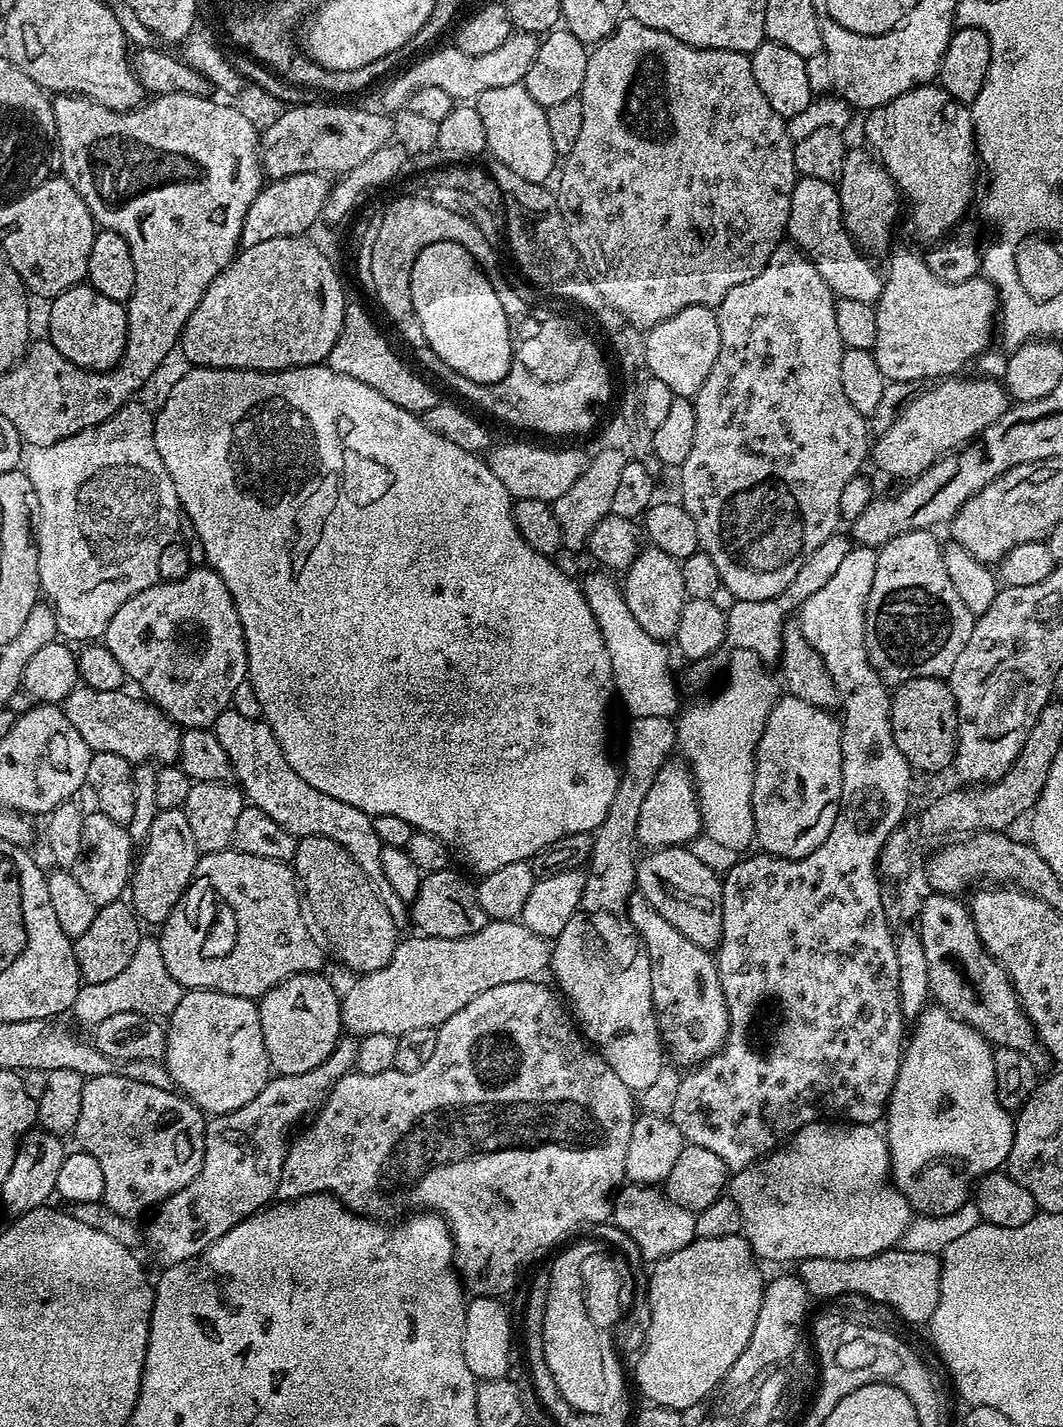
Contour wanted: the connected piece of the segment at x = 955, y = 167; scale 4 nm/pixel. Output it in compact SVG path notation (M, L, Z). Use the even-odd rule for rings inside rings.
M929 82L921 84L918 88L912 88L906 94L898 94L898 98L894 98L890 102L886 102L882 106L871 109L867 113L868 116L864 120L864 136L867 147L878 157L885 170L890 174L890 178L896 183L896 189L900 192L901 197L906 201L906 216L908 212L908 220L912 223L912 232L920 240L930 240L929 242L939 242L949 235L957 227L955 225L968 212L968 207L973 207L974 201L978 196L978 188L976 192L976 168L978 172L978 153L976 151L976 131L972 125L972 114L969 105L961 104L946 91L946 89L937 86L935 83Z

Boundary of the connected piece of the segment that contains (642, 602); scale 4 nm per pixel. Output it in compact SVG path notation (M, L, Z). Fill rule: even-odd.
M644 546L622 576L626 606L630 606L634 622L638 622L638 626L642 626L642 630L646 630L650 638L661 642L671 641L675 637L678 618L688 600L686 586L682 583L680 565L681 561L666 554L666 550Z

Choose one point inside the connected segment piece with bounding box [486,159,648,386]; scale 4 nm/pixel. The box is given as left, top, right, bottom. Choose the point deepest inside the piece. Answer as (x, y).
(535, 231)

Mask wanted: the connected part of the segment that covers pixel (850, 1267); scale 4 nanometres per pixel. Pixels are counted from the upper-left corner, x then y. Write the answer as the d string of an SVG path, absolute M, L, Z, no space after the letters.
M897 1247L870 1258L802 1260L798 1264L798 1275L809 1297L844 1296L853 1292L856 1296L865 1296L876 1304L893 1308L902 1319L912 1324L927 1325L940 1297L940 1262L941 1257L934 1253L907 1253Z

